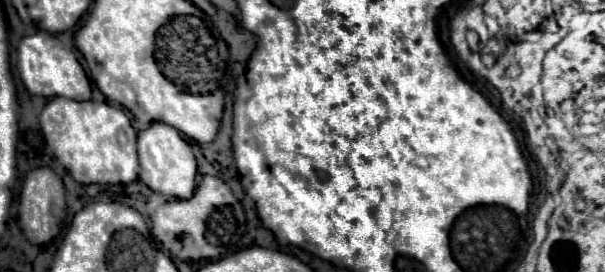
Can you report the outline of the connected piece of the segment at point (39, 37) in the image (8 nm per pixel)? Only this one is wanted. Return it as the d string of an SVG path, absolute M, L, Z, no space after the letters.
M38 31L30 37L24 37L18 45L18 71L32 95L42 97L66 97L74 101L90 101L90 81L78 63L76 55L66 49L58 37L46 31Z

